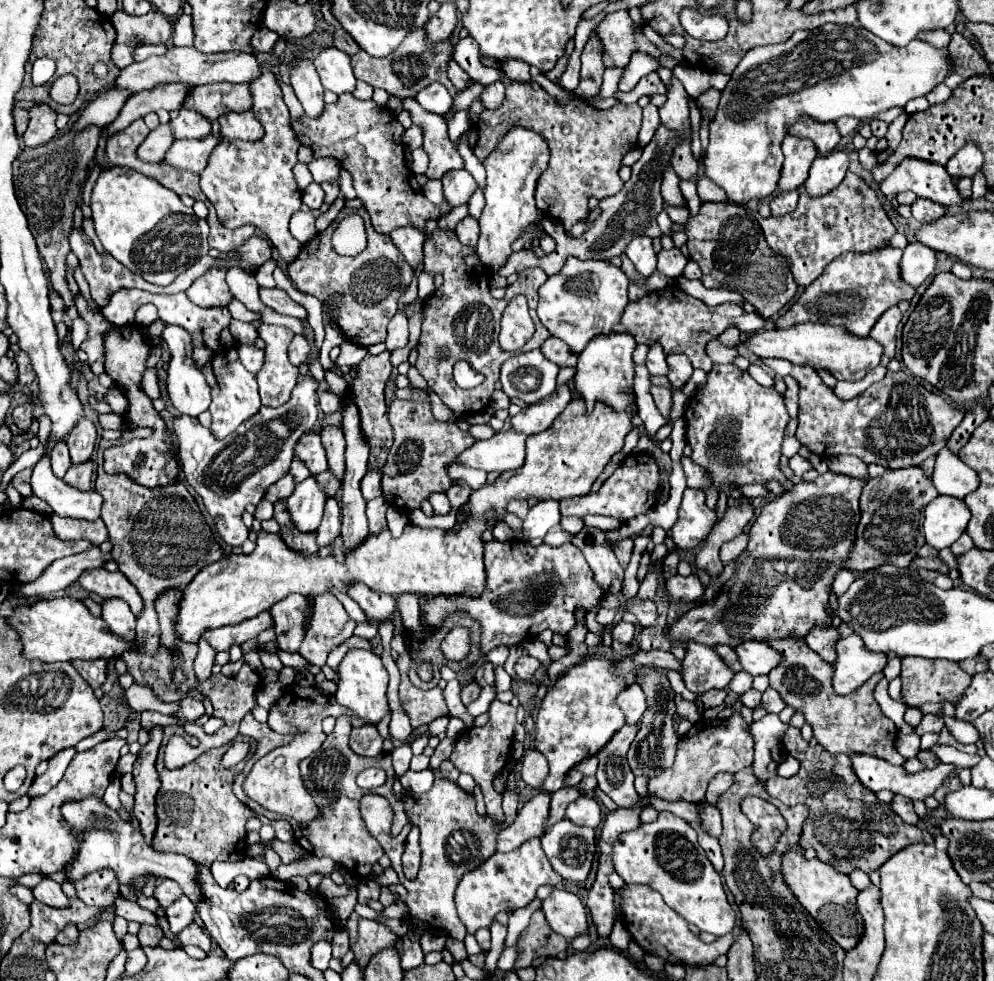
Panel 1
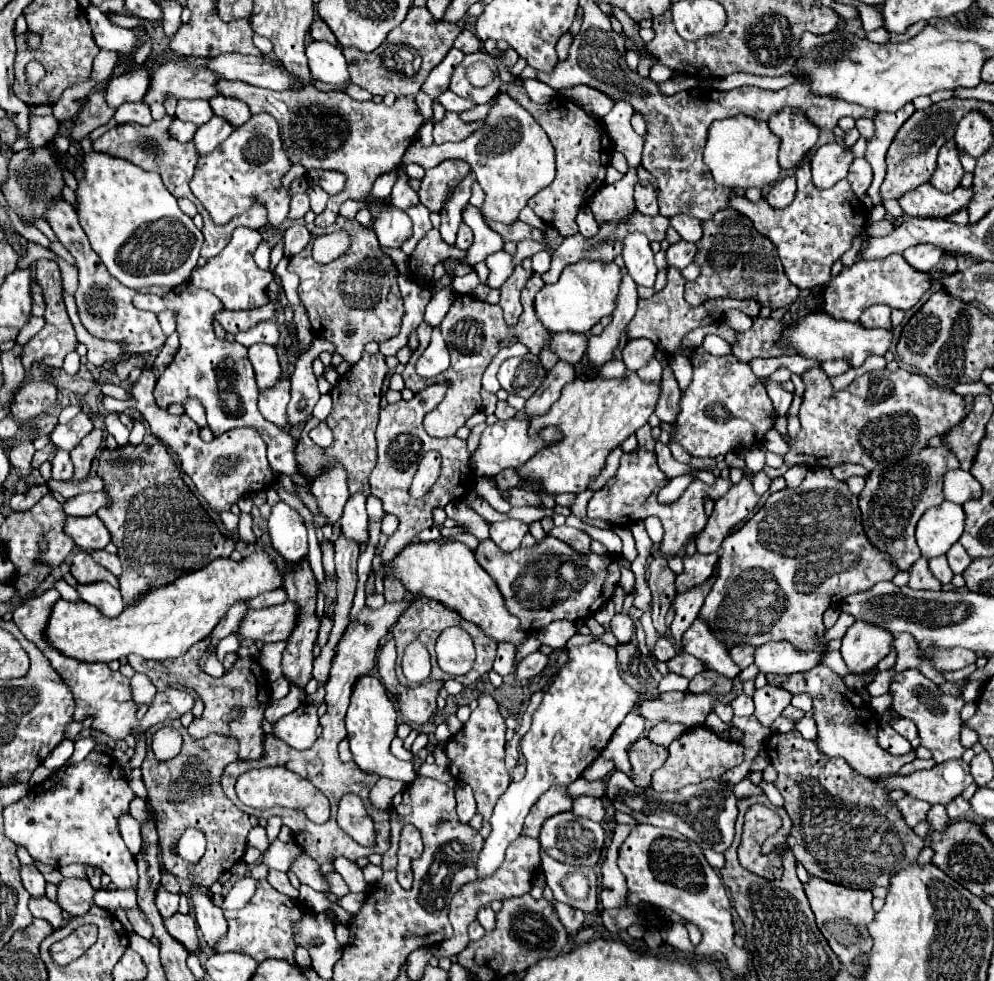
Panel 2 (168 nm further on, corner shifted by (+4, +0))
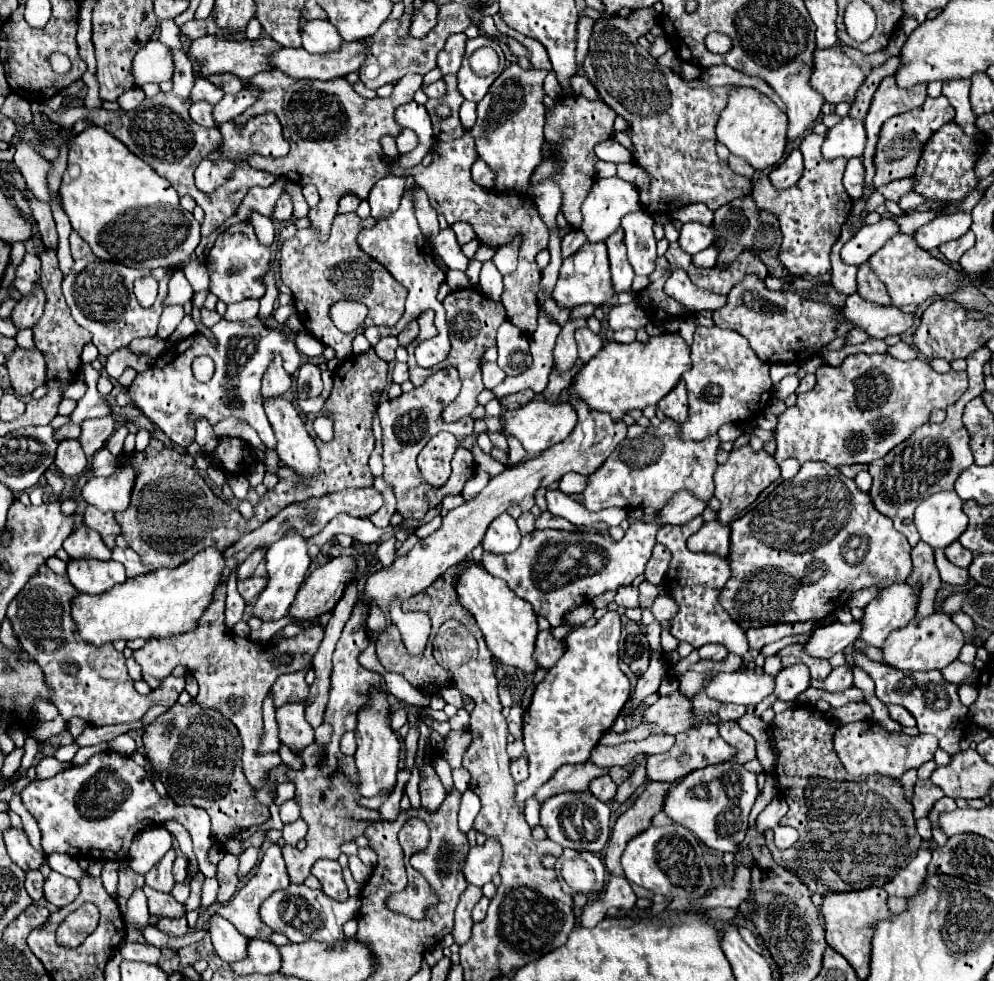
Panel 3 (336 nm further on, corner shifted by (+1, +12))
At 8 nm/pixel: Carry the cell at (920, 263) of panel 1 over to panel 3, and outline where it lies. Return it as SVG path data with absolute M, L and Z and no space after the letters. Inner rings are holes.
M966 212L938 216L932 222L924 224L920 230L916 230L914 240L922 250L934 250L944 242L956 240L958 236L966 234L970 224L972 224L972 218Z

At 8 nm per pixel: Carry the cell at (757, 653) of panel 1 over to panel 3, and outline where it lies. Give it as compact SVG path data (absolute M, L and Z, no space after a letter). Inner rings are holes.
M856 620L850 624L834 622L828 626L818 626L814 632L810 632L808 640L802 646L804 652L808 652L808 656L832 658L836 652L848 648L858 634L860 634L860 624Z

